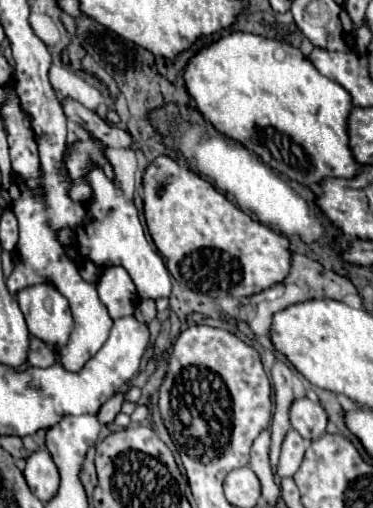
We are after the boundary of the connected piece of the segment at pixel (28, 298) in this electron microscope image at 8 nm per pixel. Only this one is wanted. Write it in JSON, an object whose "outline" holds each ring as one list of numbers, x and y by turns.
{"outline":[[35,283,17,295,29,333,51,345,65,345,71,333,71,311,67,299,51,283]]}

